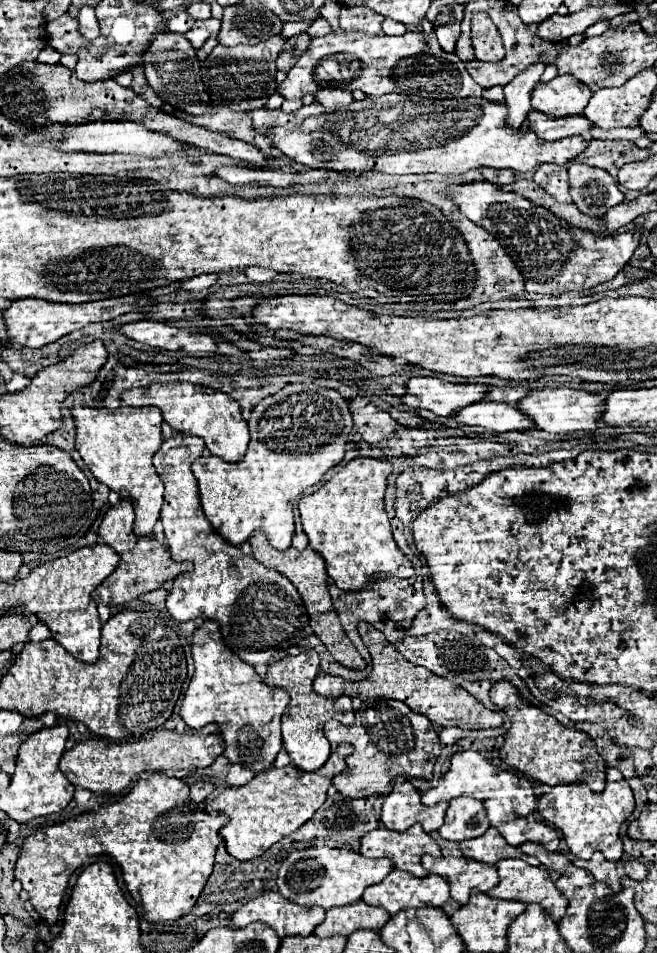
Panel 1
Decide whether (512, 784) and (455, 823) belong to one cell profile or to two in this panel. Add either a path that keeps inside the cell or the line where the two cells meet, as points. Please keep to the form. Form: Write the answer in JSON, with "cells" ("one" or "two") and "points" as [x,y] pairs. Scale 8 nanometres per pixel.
{"cells":"two","points":[[449,802],[452,799],[455,799],[456,797],[472,796],[474,799],[482,801],[488,817]]}

